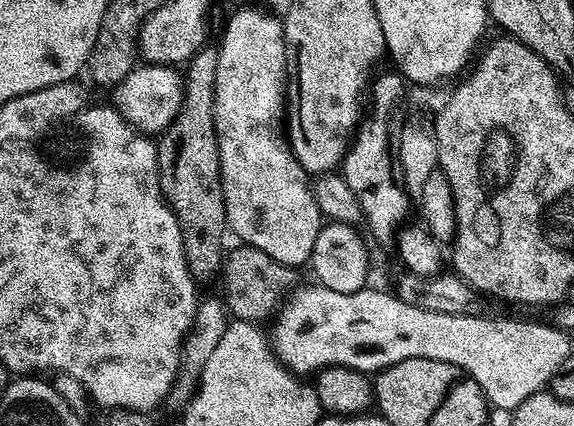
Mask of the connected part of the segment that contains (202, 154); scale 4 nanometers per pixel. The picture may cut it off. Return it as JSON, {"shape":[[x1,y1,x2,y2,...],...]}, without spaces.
{"shape":[[203,48,186,62,184,99,176,118,156,142,160,173,160,191,178,220,188,271,198,284,217,281,226,257,224,230,228,217,224,207,224,189,220,179,220,153,214,124,214,84,218,68,215,49]]}

